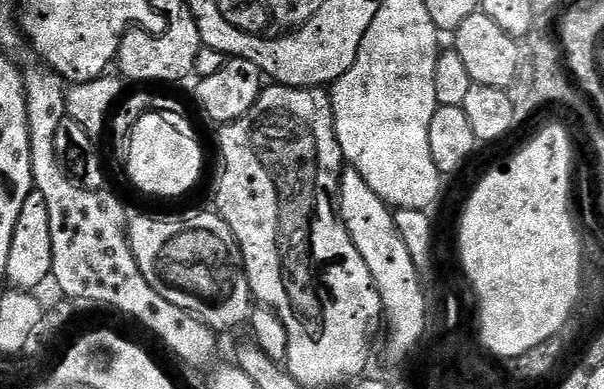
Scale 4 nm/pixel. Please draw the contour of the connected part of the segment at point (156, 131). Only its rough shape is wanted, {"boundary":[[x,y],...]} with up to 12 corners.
{"boundary":[[148,109],[128,139],[140,191],[176,199],[200,179],[204,151],[176,111]]}

